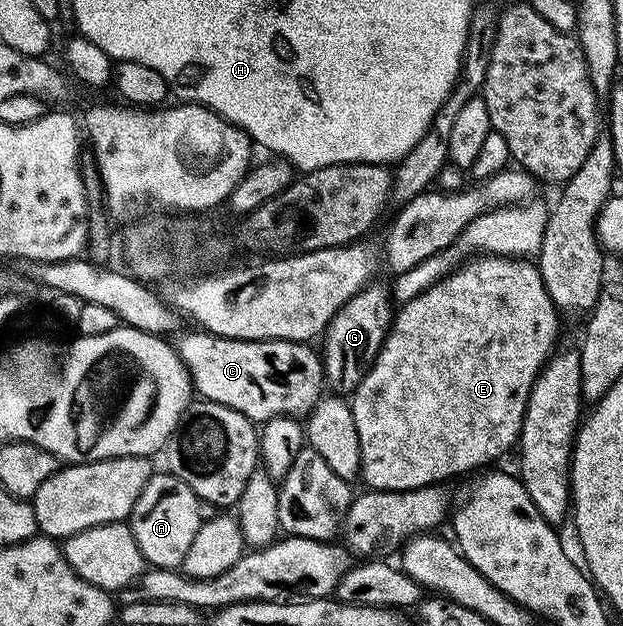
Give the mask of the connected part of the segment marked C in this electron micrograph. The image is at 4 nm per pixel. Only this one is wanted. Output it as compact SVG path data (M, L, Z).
M208 332L180 335L179 353L183 364L189 369L193 381L193 389L206 402L218 402L224 406L235 408L235 412L243 412L243 416L252 418L260 424L284 414L294 416L308 415L313 405L323 396L323 358L312 349L312 345L303 342L244 342L234 338L218 338Z

